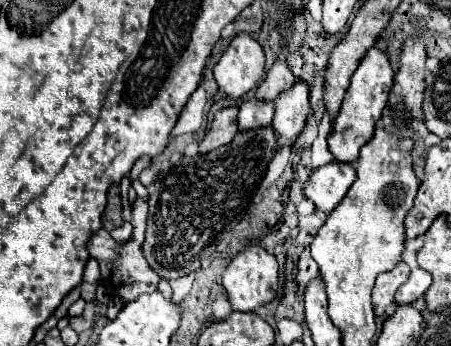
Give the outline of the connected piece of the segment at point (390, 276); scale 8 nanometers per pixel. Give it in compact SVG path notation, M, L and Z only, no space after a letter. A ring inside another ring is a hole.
M400 262L400 266L396 266L394 270L382 272L376 278L374 290L372 290L372 304L374 304L374 314L378 318L386 316L386 310L394 304L394 294L396 290L402 286L402 282L408 278L410 268L406 262Z

